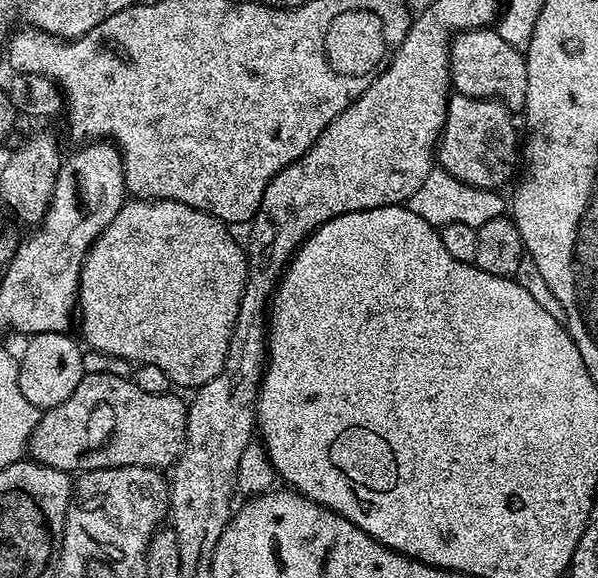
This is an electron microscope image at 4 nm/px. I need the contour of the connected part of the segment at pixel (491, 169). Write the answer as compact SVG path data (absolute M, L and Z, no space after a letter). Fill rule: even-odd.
M452 95L446 103L444 128L438 138L435 156L438 165L462 183L485 190L500 189L519 164L519 142L504 103Z

